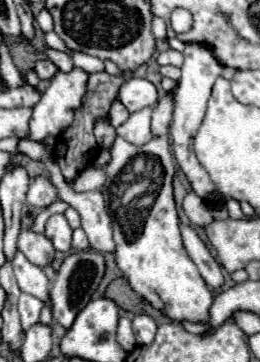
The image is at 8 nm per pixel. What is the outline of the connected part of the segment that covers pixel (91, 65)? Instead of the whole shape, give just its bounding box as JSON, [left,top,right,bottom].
[70,52,104,74]

